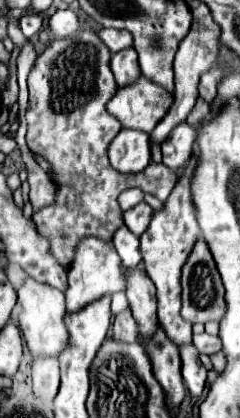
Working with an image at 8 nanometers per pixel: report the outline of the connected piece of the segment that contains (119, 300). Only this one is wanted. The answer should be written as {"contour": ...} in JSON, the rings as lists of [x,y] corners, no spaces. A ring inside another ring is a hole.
{"contour":[[[116,293],[116,295],[112,295],[112,313],[118,315],[118,313],[122,313],[122,311],[126,311],[126,309],[130,309],[130,305],[128,305],[128,297],[126,297],[124,293]]]}

